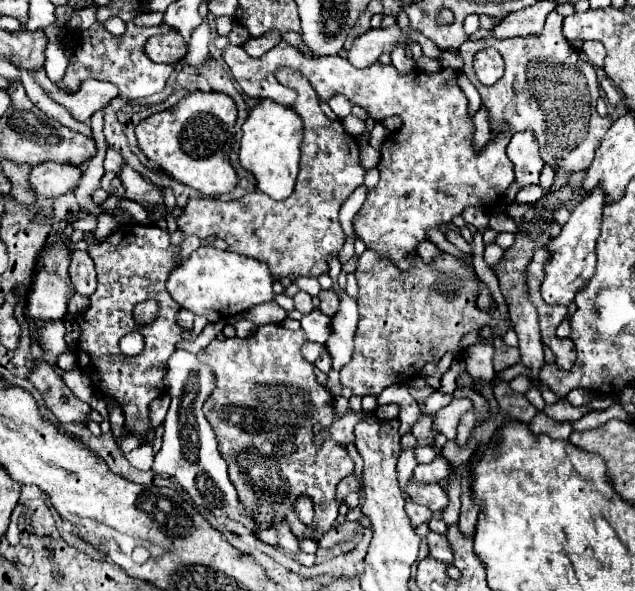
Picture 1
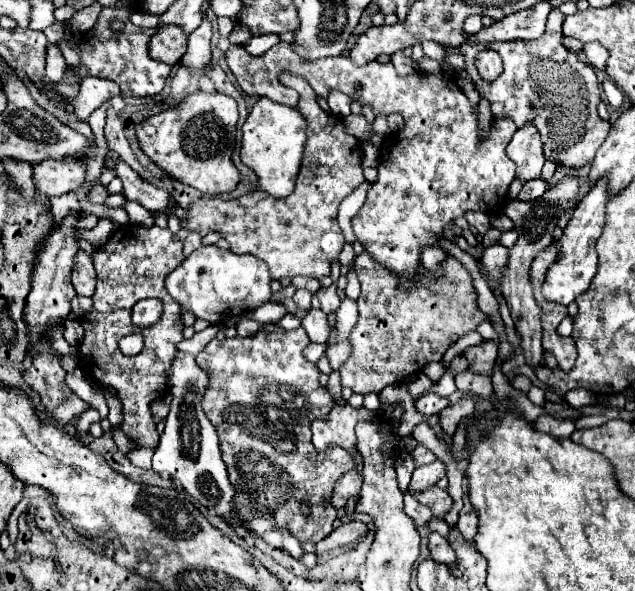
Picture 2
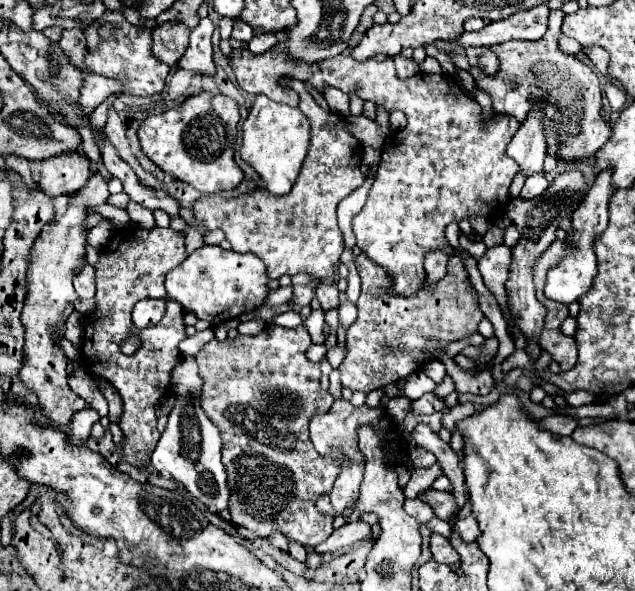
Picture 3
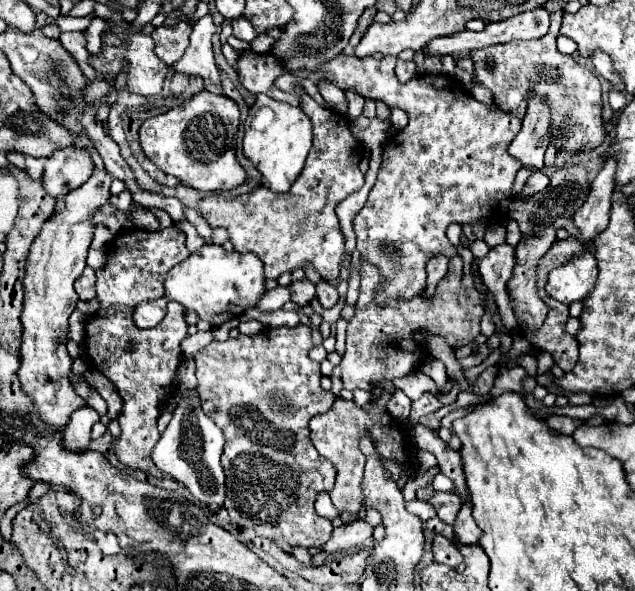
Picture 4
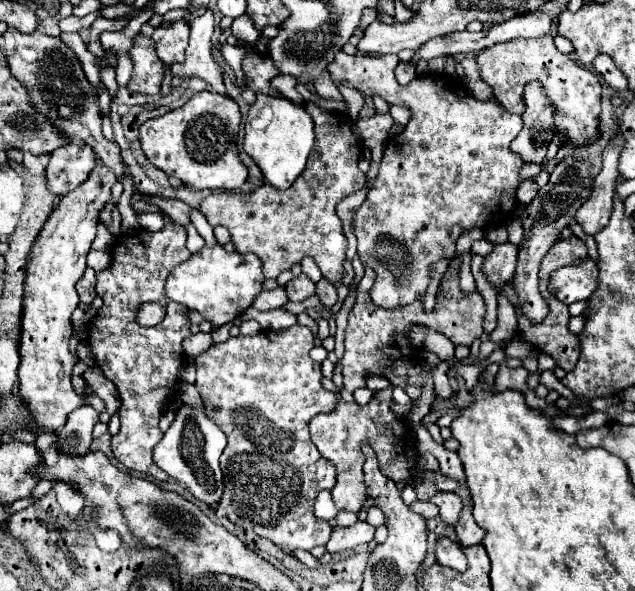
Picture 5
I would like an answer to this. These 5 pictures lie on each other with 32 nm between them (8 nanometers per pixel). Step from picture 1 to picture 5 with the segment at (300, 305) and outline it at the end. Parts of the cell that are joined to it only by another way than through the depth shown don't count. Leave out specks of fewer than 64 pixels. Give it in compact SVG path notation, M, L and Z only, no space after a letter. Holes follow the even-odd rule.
M302 274L300 278L290 280L286 284L286 290L288 290L288 296L292 302L302 302L314 294L314 282L306 274Z

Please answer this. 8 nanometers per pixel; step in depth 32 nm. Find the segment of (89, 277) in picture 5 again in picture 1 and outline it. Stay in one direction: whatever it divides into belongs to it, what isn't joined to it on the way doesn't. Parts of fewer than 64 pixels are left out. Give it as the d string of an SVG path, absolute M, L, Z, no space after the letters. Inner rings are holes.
M74 250L70 262L72 264L68 268L68 274L76 292L82 296L92 296L92 292L96 290L96 270L92 258L82 250Z

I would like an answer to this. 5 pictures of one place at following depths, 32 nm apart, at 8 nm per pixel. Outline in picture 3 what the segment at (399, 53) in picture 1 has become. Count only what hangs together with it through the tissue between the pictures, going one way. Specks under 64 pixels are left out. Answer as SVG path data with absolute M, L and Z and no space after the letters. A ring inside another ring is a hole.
M398 54L394 58L394 64L396 64L396 72L398 72L400 78L408 78L408 76L418 72L418 64L412 58L404 58L402 54Z

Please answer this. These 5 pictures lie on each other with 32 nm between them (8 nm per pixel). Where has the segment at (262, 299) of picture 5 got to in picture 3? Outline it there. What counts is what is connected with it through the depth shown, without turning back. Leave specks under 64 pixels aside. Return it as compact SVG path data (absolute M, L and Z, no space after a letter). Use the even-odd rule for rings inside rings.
M292 286L288 288L278 288L278 290L272 290L266 298L266 304L268 306L280 306L280 304L286 304L290 298L292 298L292 292L290 292Z

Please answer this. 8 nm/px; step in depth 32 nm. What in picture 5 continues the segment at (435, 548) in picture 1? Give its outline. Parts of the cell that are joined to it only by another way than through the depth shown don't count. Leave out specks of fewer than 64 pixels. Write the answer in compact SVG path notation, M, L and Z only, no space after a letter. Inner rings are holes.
M438 538L436 542L436 560L438 564L442 566L450 566L458 572L464 572L466 570L466 556L462 552L462 546L458 542L452 542L448 538Z

